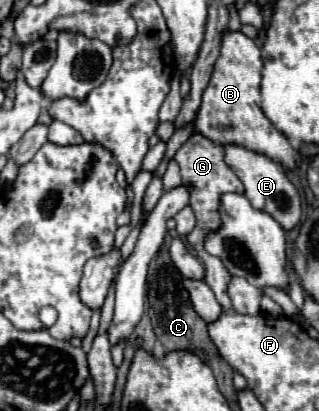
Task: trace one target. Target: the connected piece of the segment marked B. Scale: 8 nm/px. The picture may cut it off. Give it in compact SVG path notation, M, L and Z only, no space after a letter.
M226 32L222 36L220 58L214 66L212 80L202 96L202 106L196 114L196 130L206 138L222 144L244 146L252 152L264 154L278 162L284 170L296 170L300 152L292 148L284 134L280 134L258 106L262 80L262 50L242 32Z

